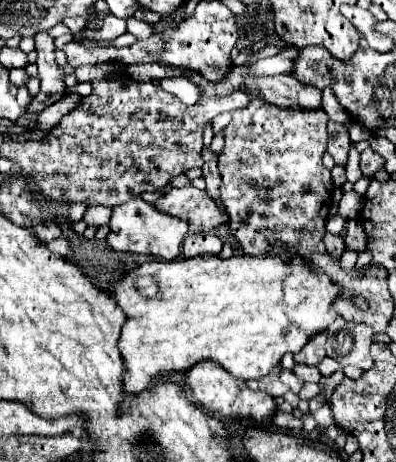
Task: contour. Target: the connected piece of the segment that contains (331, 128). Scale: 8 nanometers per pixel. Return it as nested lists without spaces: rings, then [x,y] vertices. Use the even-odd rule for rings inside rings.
[[[329,121],[327,131],[329,131],[327,153],[335,159],[335,163],[345,163],[347,161],[347,151],[349,151],[349,135],[347,135],[345,127],[341,127],[335,121]]]

